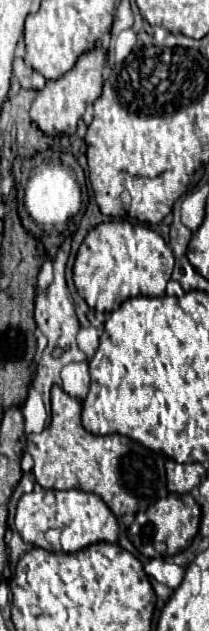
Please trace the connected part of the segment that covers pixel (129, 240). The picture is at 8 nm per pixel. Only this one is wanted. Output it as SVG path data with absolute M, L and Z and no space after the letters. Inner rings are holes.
M110 221L96 225L84 237L74 263L74 283L90 309L108 313L120 307L128 297L164 295L172 269L172 249L156 231L130 221Z

